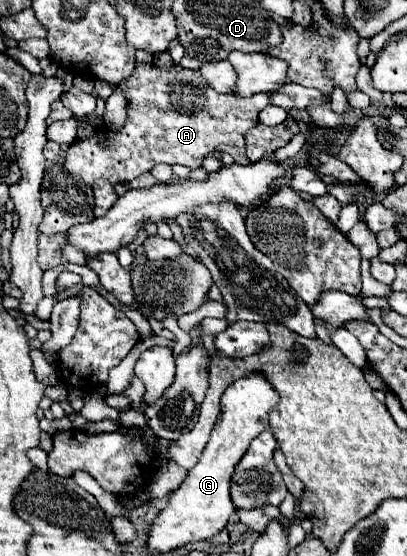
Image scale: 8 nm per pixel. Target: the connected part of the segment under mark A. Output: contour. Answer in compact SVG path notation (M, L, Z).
M137 65L131 79L123 81L117 89L125 91L129 101L129 115L123 129L111 131L109 127L97 127L93 137L77 139L65 153L65 169L89 185L97 179L107 179L111 185L129 183L141 173L151 171L157 163L195 169L211 151L225 151L235 163L249 163L243 135L259 121L257 115L267 103L283 109L307 109L323 103L319 91L297 83L289 83L275 93L257 93L247 99L239 99L233 93L215 93L203 85L199 71L183 69L181 65L175 65L171 71L163 71L155 65Z

